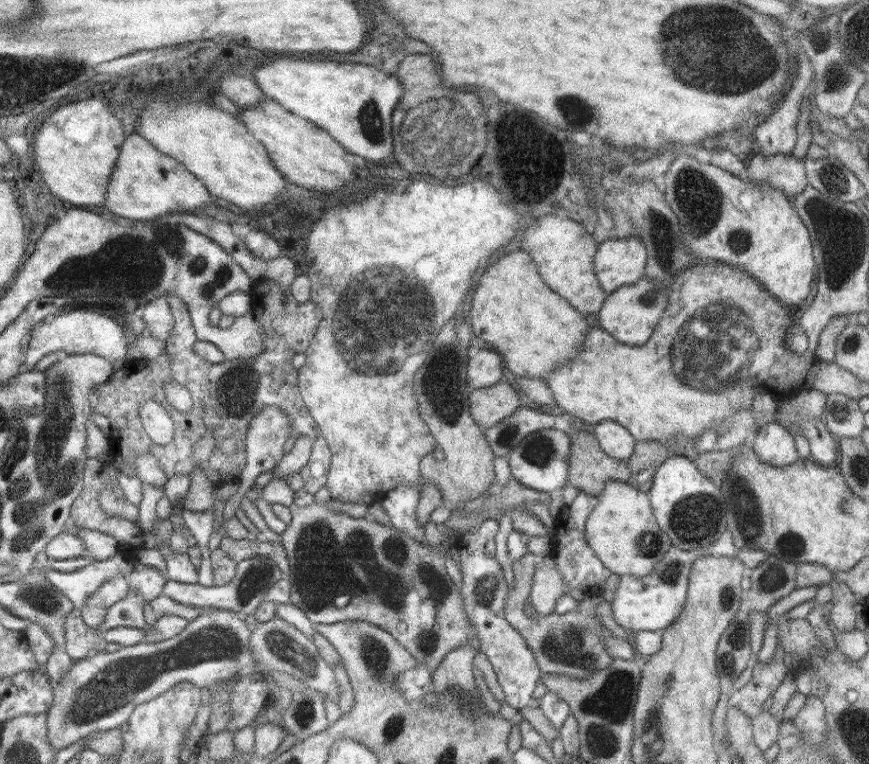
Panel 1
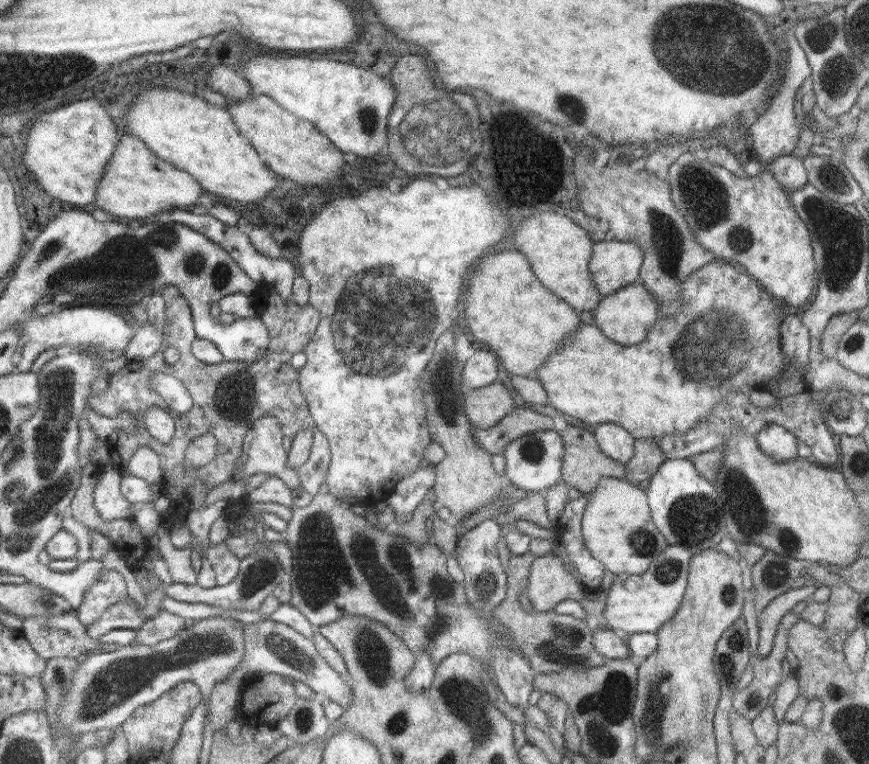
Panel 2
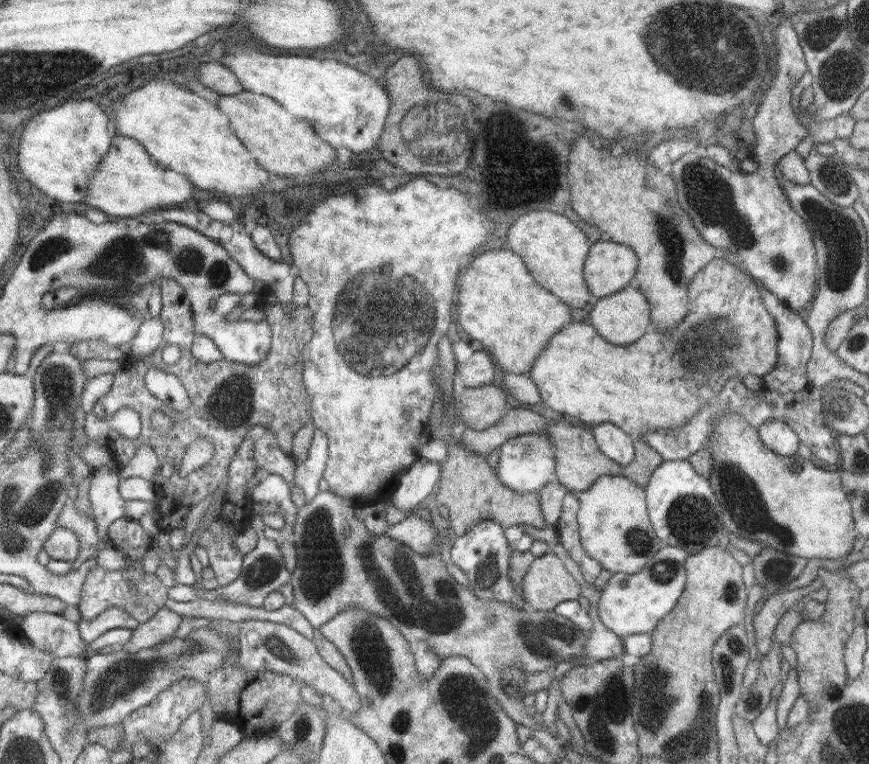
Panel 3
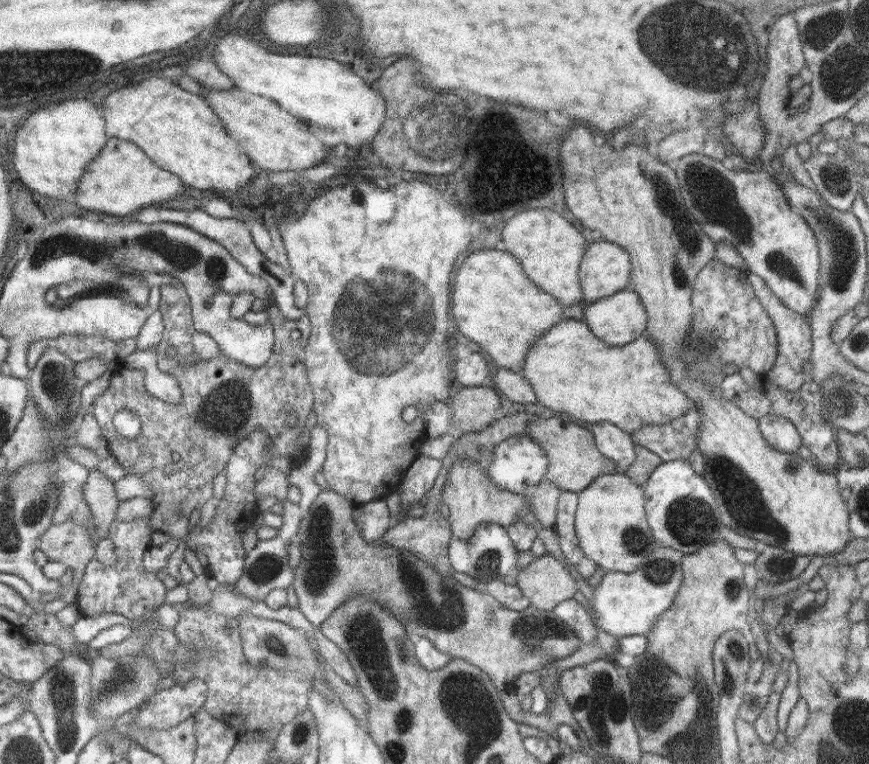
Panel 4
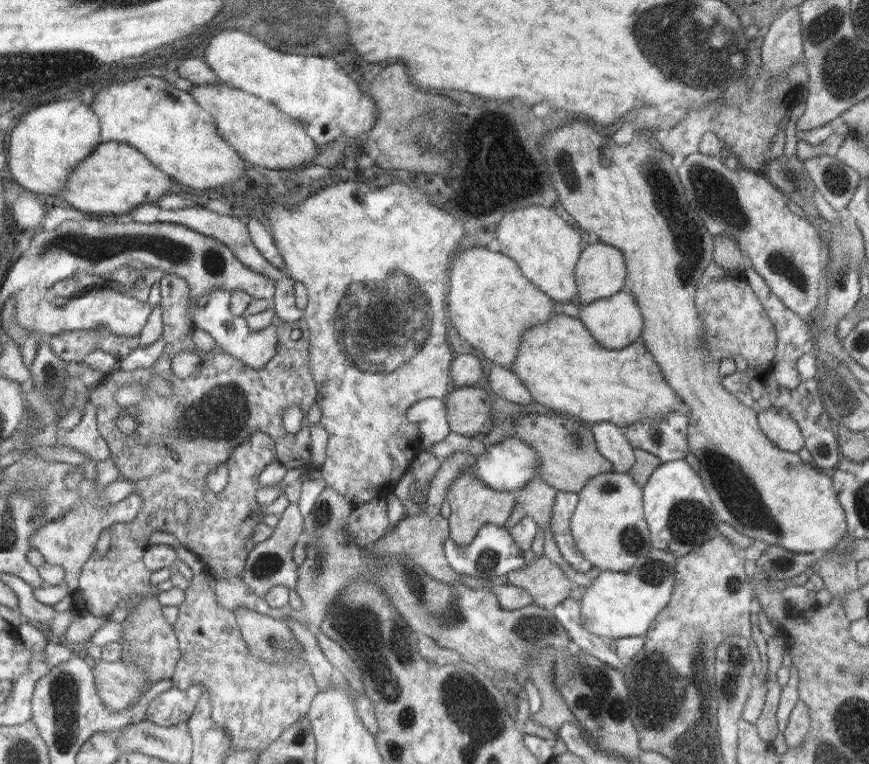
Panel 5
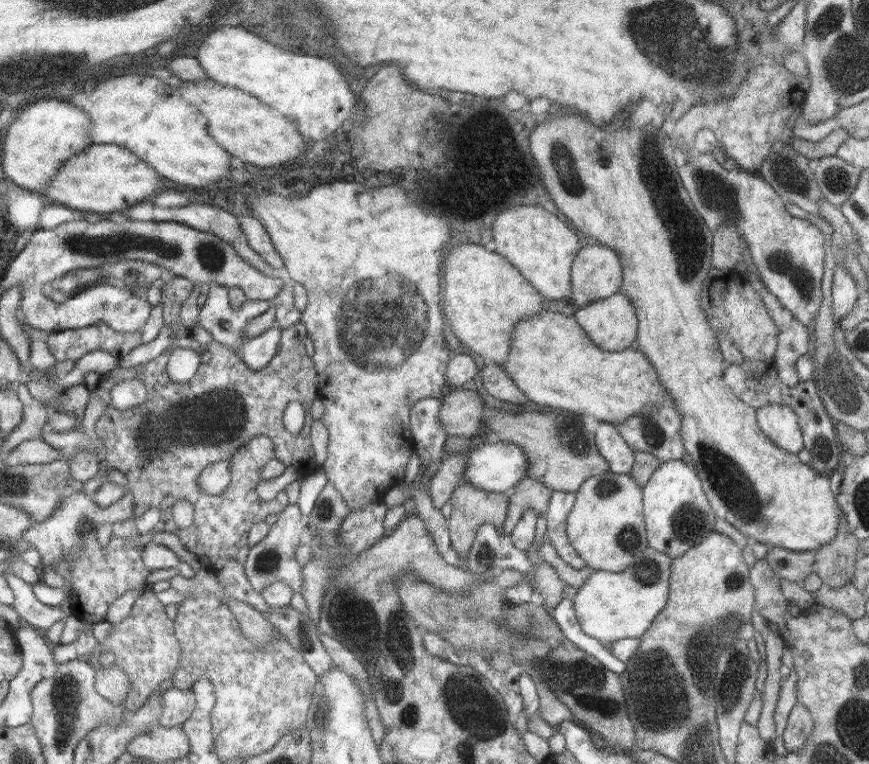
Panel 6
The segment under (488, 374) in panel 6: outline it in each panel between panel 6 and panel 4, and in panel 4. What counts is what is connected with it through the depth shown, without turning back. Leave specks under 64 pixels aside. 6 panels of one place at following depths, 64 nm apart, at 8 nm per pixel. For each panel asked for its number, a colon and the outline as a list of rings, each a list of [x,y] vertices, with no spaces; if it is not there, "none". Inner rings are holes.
4: [[[499,368],[497,376],[493,378],[493,382],[497,384],[495,390],[505,398],[507,404],[515,402],[515,404],[529,406],[529,404],[537,404],[539,402],[533,386],[519,372],[511,372],[507,368]]]
5: [[[495,364],[487,378],[489,380],[485,380],[485,386],[489,386],[489,390],[497,394],[497,398],[521,404],[525,408],[533,404],[533,394],[529,392],[529,388],[525,388],[525,384],[521,384],[521,380],[509,368]]]

